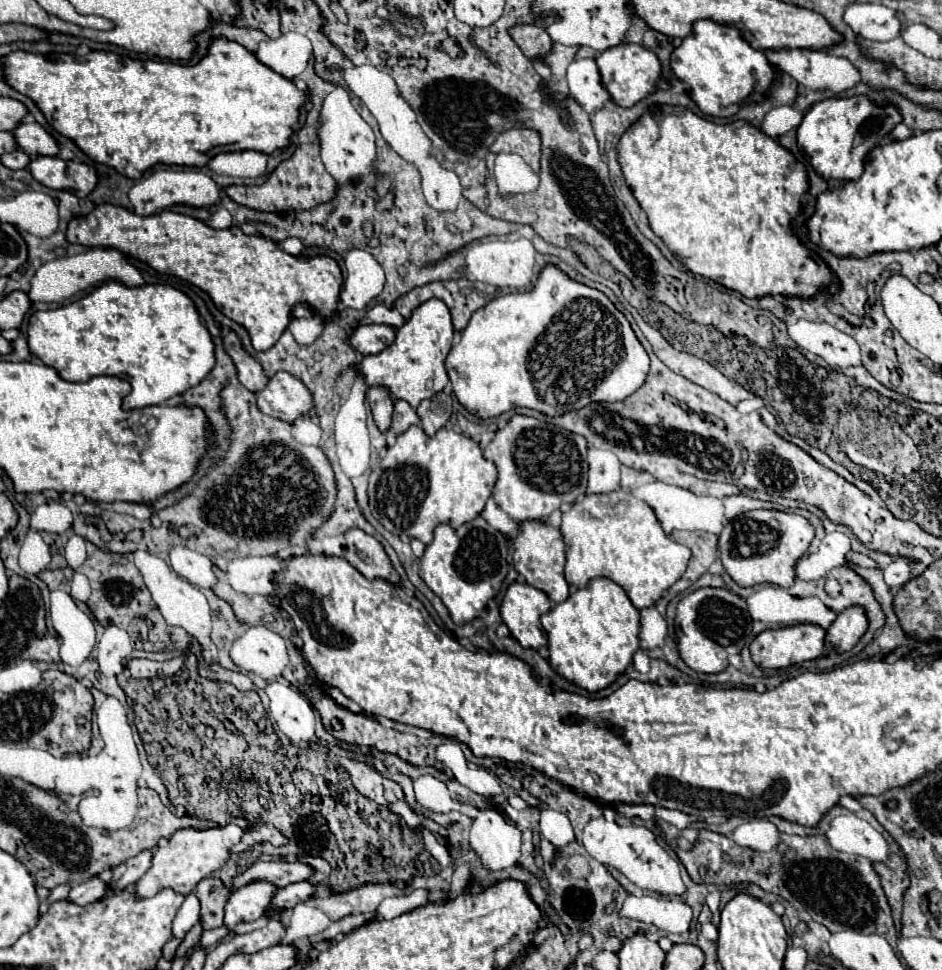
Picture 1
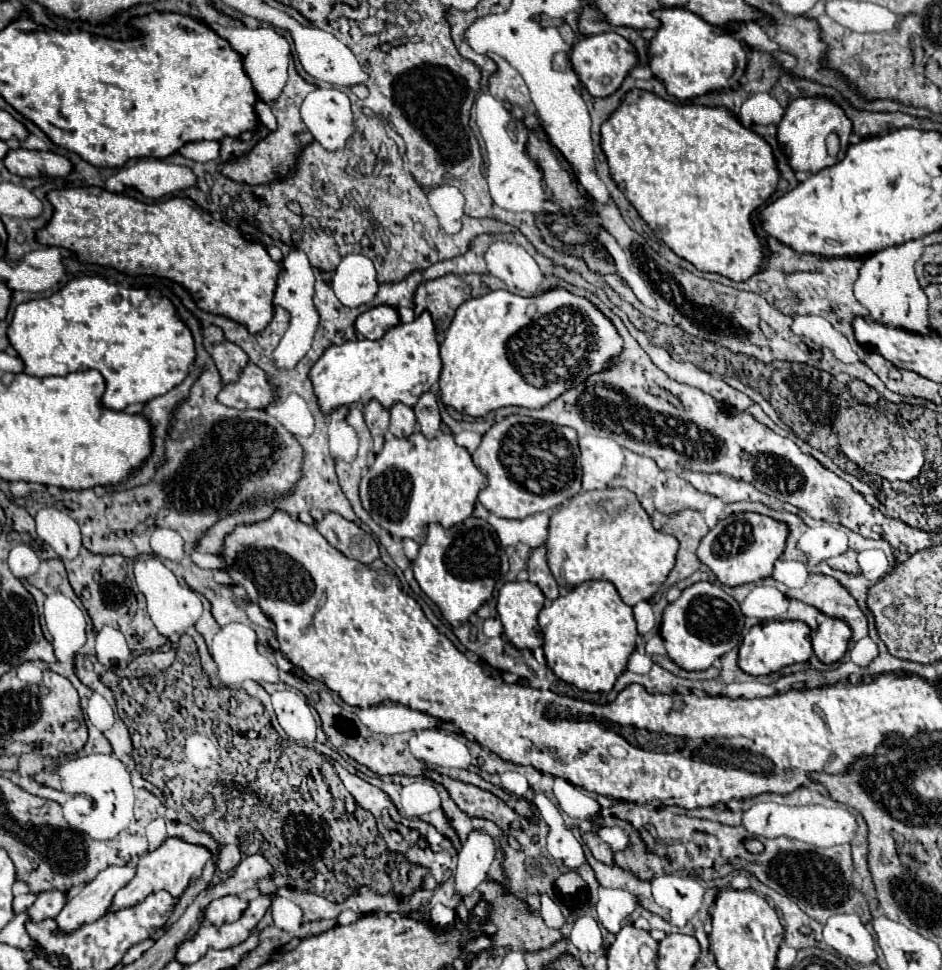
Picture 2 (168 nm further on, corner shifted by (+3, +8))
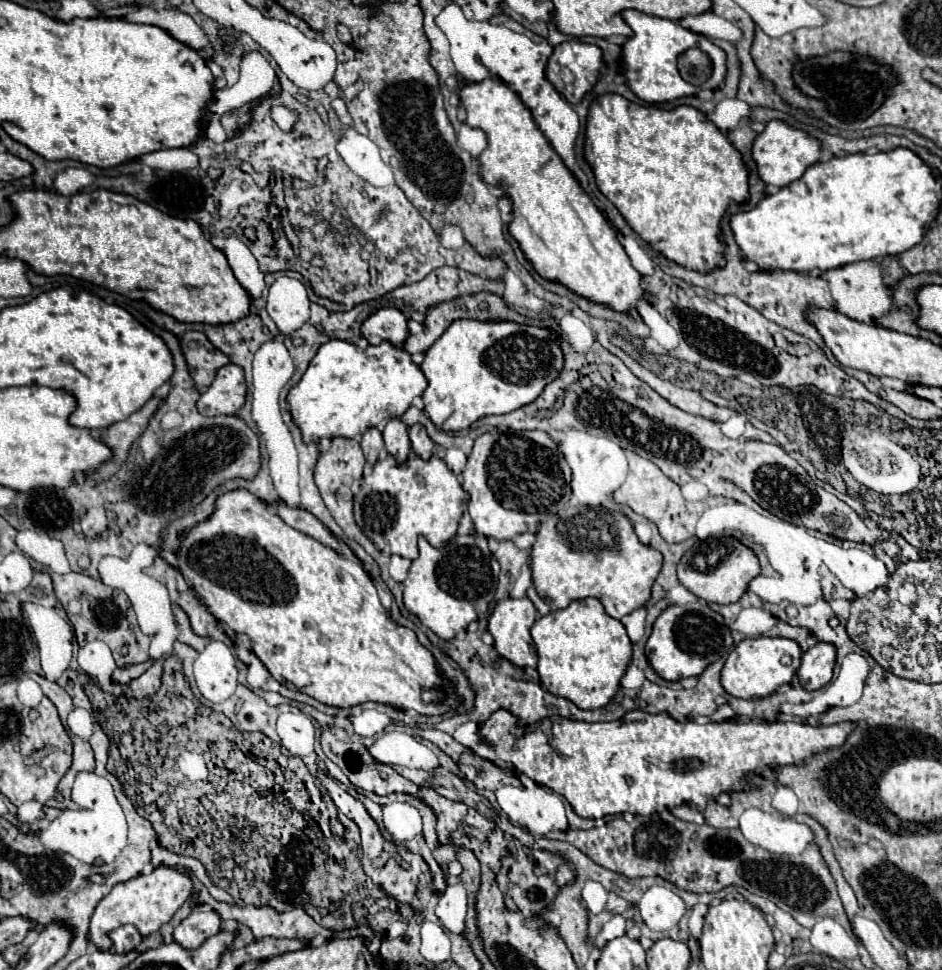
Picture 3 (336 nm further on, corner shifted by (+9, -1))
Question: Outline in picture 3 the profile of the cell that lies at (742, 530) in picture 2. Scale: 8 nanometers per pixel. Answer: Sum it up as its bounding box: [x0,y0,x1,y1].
[678,537,760,605]

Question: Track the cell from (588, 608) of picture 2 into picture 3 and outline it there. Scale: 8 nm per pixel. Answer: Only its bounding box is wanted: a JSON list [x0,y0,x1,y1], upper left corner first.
[530,599,632,709]

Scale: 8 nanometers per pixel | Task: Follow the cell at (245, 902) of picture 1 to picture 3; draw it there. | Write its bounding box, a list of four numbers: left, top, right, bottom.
[174,911,220,949]

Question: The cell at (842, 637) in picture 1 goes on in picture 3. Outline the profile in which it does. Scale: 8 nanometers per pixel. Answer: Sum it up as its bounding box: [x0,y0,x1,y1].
[796,643,836,691]

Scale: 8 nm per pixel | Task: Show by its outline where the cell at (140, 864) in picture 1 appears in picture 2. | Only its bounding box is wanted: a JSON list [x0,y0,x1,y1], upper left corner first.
[56,864,136,932]

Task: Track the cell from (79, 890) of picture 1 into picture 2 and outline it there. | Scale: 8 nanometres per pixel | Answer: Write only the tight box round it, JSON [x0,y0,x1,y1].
[28,892,66,922]

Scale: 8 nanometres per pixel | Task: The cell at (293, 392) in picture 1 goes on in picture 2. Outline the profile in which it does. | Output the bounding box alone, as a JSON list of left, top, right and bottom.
[218,364,278,410]

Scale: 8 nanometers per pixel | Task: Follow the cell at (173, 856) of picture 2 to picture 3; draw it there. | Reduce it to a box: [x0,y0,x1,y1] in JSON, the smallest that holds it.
[88,867,192,951]

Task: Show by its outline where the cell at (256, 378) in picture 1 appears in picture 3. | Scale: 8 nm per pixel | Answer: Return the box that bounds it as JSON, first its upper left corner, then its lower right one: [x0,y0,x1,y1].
[180,331,230,391]

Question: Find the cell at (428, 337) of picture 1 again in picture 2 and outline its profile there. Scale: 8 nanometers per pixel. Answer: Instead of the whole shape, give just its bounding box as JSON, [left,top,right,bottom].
[310,312,442,412]

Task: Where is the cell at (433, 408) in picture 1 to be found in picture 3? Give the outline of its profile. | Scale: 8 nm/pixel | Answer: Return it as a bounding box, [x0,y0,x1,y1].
[410,425,434,459]

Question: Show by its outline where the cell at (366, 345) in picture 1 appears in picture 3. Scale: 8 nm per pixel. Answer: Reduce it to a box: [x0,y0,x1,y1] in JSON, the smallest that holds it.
[362,307,410,347]

